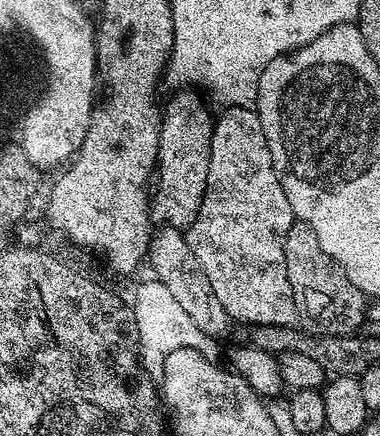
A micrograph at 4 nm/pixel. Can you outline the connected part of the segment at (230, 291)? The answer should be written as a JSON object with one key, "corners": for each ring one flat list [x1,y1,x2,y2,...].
{"corners":[[224,107,218,113,219,123,216,126,219,132,212,132,211,136,211,157,209,158,209,178,207,179,207,188,201,202,201,210,197,218,191,223,189,231,186,233,187,243,190,244,193,255,200,263,201,270,205,277,209,278,209,283,213,286,214,293,217,294,218,301,224,306,230,319,243,326,273,326,281,328,290,328,299,320,299,311,293,298,293,290,289,282,289,274,285,270,285,238,289,234,291,225,296,222,293,210,289,206,289,198,285,198,285,190,279,181,279,172,275,168,273,158,269,154,269,146,265,142,265,130,261,126,261,118,254,107,246,108]]}

